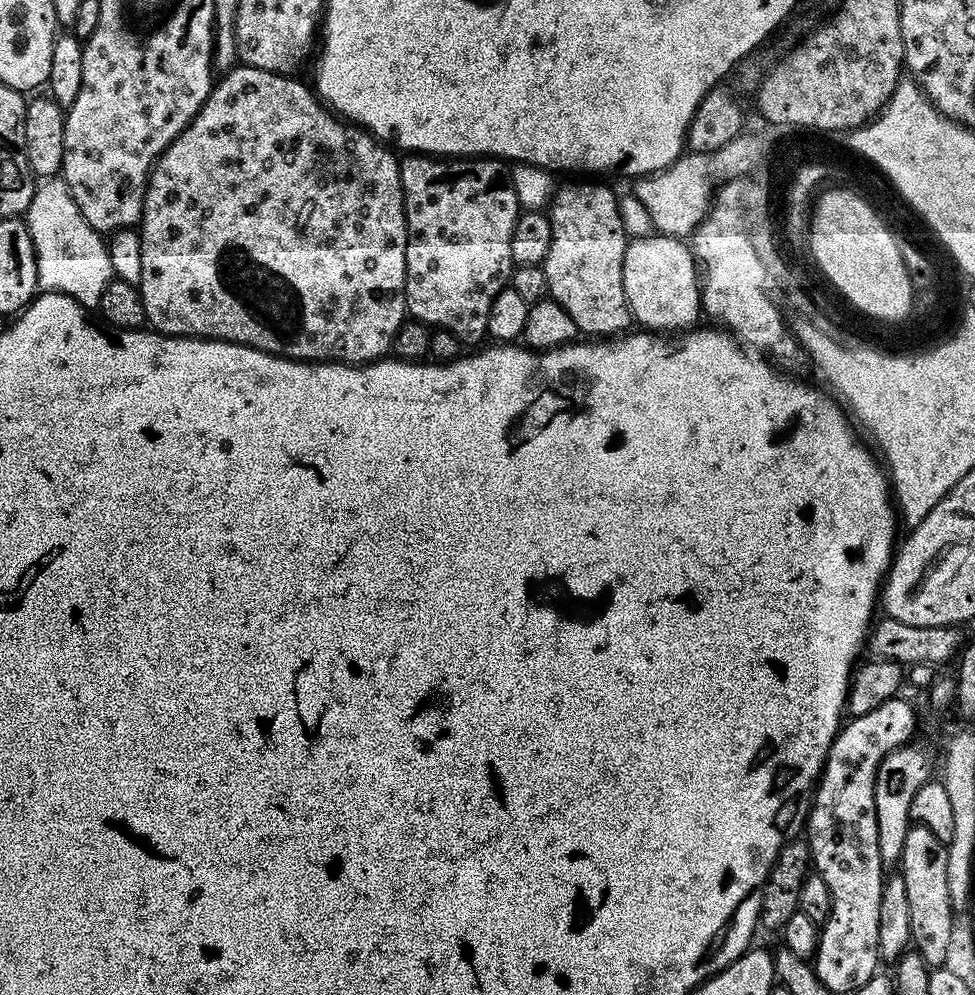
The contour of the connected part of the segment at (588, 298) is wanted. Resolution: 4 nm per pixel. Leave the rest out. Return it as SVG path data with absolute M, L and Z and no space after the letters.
M564 184L561 188L559 185L547 213L552 223L552 245L542 267L546 274L548 296L558 302L570 318L574 318L577 333L584 335L585 332L585 337L612 338L623 333L633 319L626 302L626 290L622 286L622 262L630 237L624 231L618 196L604 184Z

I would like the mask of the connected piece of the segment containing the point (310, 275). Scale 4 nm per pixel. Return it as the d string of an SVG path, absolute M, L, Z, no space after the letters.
M245 63L229 69L213 83L212 93L208 95L206 102L198 110L198 114L188 123L186 130L182 130L182 134L178 134L178 138L174 138L174 142L156 160L156 165L152 167L152 172L148 176L148 185L144 195L144 213L138 225L140 241L142 242L142 278L138 287L142 298L142 306L144 307L144 318L147 327L151 331L161 332L164 336L195 336L205 340L229 340L235 344L245 344L263 352L271 352L274 356L284 356L288 360L339 362L341 364L363 366L372 363L373 360L383 360L392 352L394 338L406 319L404 283L406 282L408 223L404 213L404 191L400 181L400 160L398 156L395 156L397 153L387 143L377 140L372 133L364 131L359 126L349 126L335 112L325 107L320 97L316 95L309 85L307 88L302 81L295 80L296 78L292 74L281 74L270 70L262 70L261 68L252 68Z

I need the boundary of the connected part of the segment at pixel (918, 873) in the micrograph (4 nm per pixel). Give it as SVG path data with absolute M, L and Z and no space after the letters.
M913 824L906 834L906 846L902 846L899 875L906 882L906 899L910 901L911 947L921 956L929 969L947 965L952 952L952 935L956 932L956 920L947 881L947 852L945 841L937 838L926 826Z

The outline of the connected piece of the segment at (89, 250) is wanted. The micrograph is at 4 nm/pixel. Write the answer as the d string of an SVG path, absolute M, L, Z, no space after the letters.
M44 178L37 183L26 223L36 251L40 288L66 294L83 308L99 309L102 294L114 278L108 246L105 237L82 218L82 210L78 210L78 202L74 202L63 178Z

